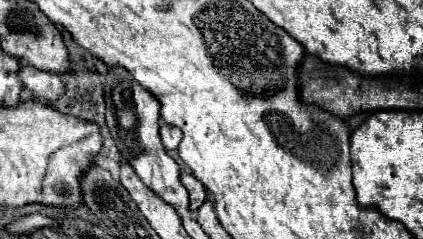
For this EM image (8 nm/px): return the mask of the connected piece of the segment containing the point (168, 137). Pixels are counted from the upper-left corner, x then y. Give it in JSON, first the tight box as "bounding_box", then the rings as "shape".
{"bounding_box":[160,123,182,149],"shape":[[[162,123],[160,125],[160,139],[162,139],[162,143],[164,143],[166,149],[176,149],[178,143],[180,143],[180,139],[182,139],[182,133],[176,131],[176,127],[170,127],[170,125]]]}

